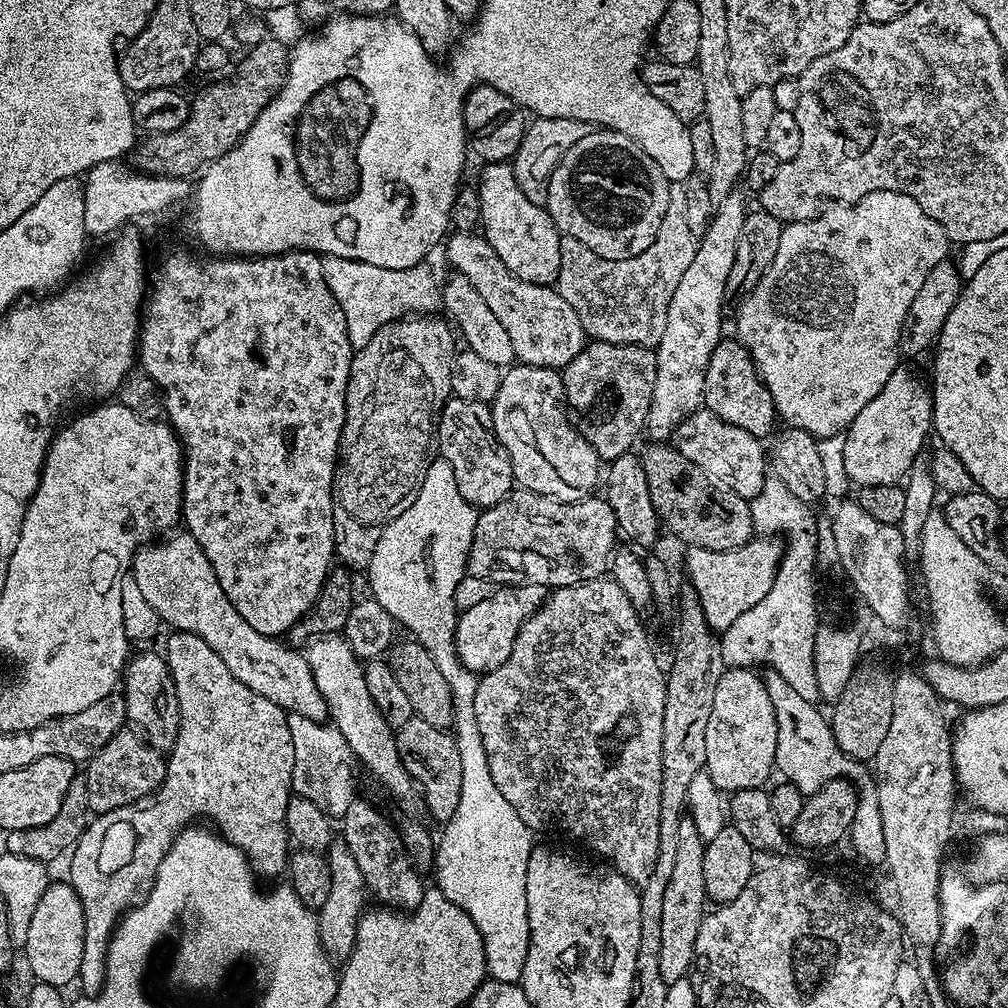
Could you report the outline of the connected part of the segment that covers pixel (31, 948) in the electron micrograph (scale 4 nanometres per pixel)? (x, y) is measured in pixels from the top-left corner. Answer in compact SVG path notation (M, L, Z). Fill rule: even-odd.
M49 883L42 894L42 902L34 909L32 929L26 933L22 955L28 959L32 972L39 983L63 989L64 984L73 983L80 974L81 952L84 946L84 914L79 896L70 884Z

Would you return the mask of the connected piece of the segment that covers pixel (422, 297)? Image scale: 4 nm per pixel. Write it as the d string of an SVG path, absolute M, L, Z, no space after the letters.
M324 256L322 278L326 278L330 294L334 294L338 306L342 306L353 349L370 342L370 338L374 338L384 324L407 314L435 313L442 304L442 288L439 283L436 285L438 276L424 262L412 268L390 270L382 266L370 266L370 262Z

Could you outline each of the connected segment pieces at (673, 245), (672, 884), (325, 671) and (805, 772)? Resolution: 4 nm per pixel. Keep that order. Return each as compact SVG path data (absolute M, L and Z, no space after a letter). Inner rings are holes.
M680 182L669 183L670 202L666 206L666 218L662 218L662 226L658 226L658 234L642 254L634 258L607 260L585 244L580 244L578 238L561 235L560 238L560 273L554 285L555 291L574 310L585 333L592 340L605 340L611 344L641 344L643 348L655 349L662 334L666 331L666 314L670 310L670 298L674 298L674 290L682 274L694 259L698 238L690 232L686 218L685 185Z
M681 815L678 830L674 830L674 862L667 865L666 894L662 894L662 954L660 955L660 969L665 984L670 985L689 975L696 958L696 939L700 923L706 915L706 897L702 882L702 858L704 857L705 841L698 834L698 826L694 826L691 815Z
M320 634L317 640L308 644L308 649L302 652L308 661L308 669L320 691L331 723L339 730L343 743L353 757L357 756L394 795L400 799L400 804L406 811L412 812L422 804L418 795L418 785L412 776L402 766L402 758L398 758L396 733L382 718L378 706L374 706L374 698L370 698L370 690L364 677L365 665L356 656L354 650L340 634Z
M765 667L762 672L764 689L776 715L778 726L778 742L776 743L777 773L781 772L783 779L793 784L805 797L814 795L826 782L839 779L841 776L852 774L858 768L857 761L837 747L836 739L832 737L831 723L818 708L802 702L794 691L790 690L782 674L778 674L770 667Z

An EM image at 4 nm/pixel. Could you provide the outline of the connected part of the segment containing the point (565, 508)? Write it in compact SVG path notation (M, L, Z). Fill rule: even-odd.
M513 490L500 500L493 508L485 508L477 515L476 529L472 535L472 544L469 546L468 557L466 559L466 568L471 575L491 577L492 572L496 572L494 580L497 585L511 586L513 584L537 584L542 586L545 590L555 590L558 588L565 588L571 584L582 584L586 580L597 579L601 573L600 569L605 569L606 559L609 555L608 546L610 542L617 540L618 529L616 526L616 519L612 513L612 507L608 505L607 499L596 497L596 494L589 495L583 500L552 500L549 496L539 496L533 492L525 492L523 490Z

